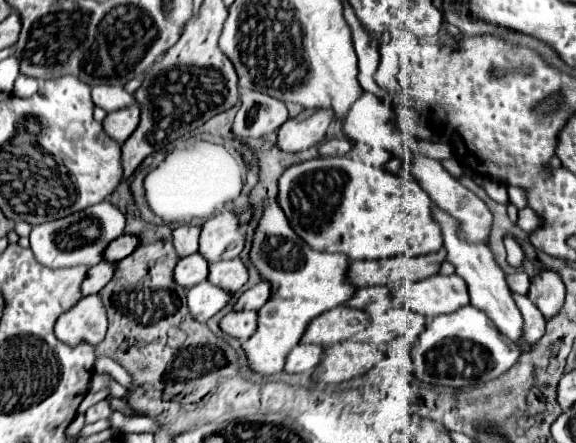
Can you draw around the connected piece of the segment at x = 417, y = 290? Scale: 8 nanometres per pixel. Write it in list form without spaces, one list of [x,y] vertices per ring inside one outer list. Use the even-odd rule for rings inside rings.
[[[435,274],[423,282],[395,288],[393,296],[403,298],[405,306],[411,308],[413,312],[419,312],[431,318],[441,314],[451,314],[461,306],[469,304],[465,280],[457,274],[451,274],[451,276]]]

